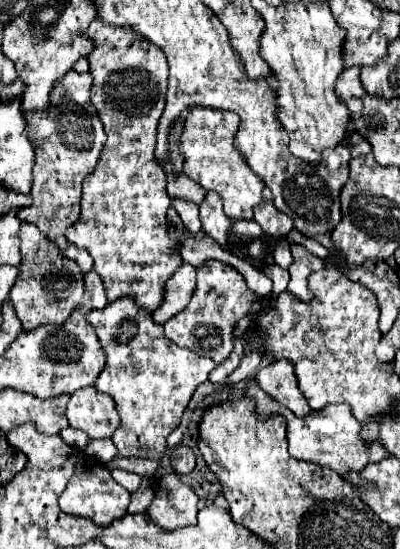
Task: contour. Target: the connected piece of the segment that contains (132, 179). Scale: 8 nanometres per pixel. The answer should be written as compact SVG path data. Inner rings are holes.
M95 19L87 29L87 37L93 39L95 49L89 53L89 65L93 75L91 87L91 103L95 105L101 123L105 125L107 143L99 157L95 171L83 181L83 205L79 221L67 229L67 239L79 247L89 251L95 261L95 271L105 283L105 291L109 301L119 297L133 297L139 307L147 311L155 311L163 301L165 281L183 265L183 259L175 255L177 241L171 241L167 235L167 209L171 205L167 197L167 179L159 163L155 161L155 125L165 109L165 93L167 93L167 75L169 67L165 61L165 53L139 37L133 29L115 27Z

